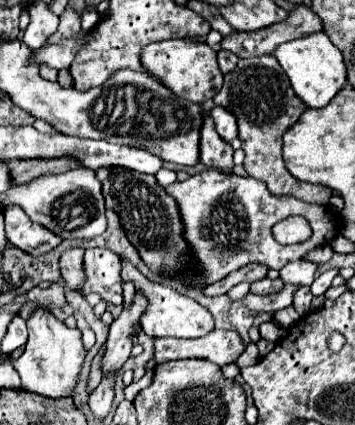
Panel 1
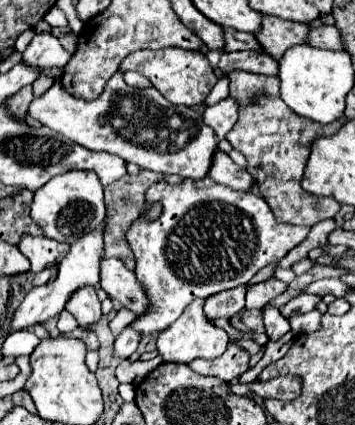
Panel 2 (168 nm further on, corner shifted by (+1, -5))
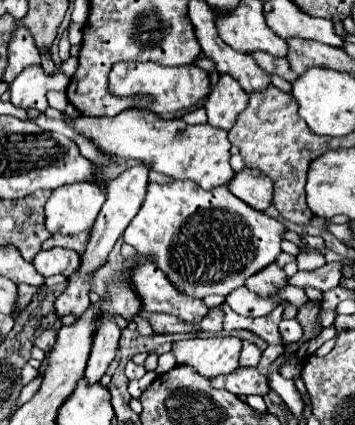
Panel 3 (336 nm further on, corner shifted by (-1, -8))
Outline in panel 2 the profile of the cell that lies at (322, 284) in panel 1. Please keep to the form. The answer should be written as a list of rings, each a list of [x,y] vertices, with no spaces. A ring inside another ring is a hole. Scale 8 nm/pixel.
[[[302,293],[302,295],[294,297],[292,301],[288,301],[286,305],[282,305],[282,307],[280,307],[280,313],[282,313],[282,317],[290,319],[290,317],[294,317],[294,315],[302,315],[302,313],[312,311],[312,309],[316,307],[316,303],[318,303],[318,301],[320,301],[320,297],[318,297],[318,295]]]

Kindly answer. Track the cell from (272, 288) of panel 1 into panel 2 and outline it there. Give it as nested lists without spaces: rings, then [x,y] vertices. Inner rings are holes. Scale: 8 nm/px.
[[[272,277],[264,283],[248,285],[246,287],[246,309],[262,309],[272,299],[276,299],[280,293],[284,293],[284,283],[278,281],[276,277]]]

